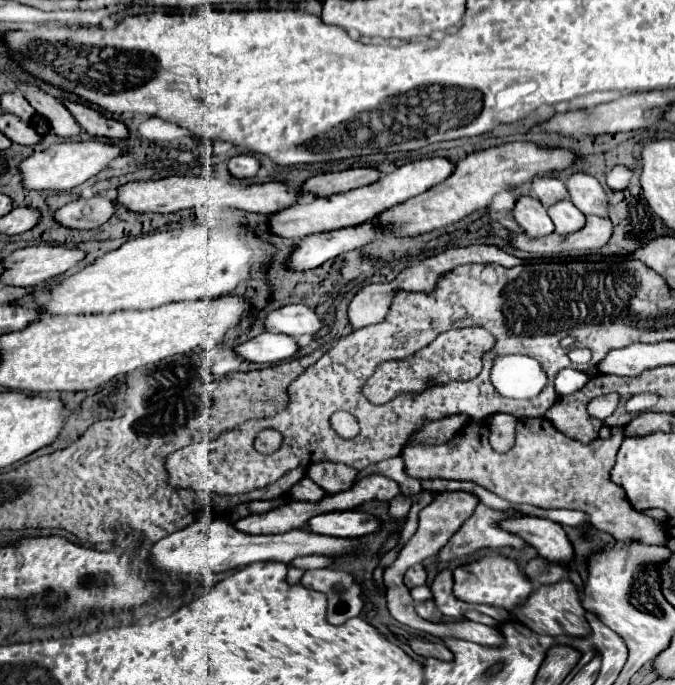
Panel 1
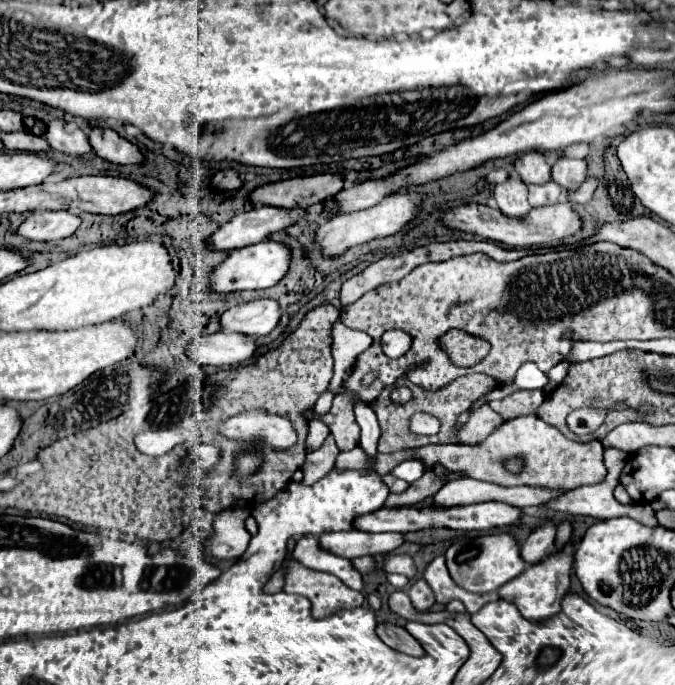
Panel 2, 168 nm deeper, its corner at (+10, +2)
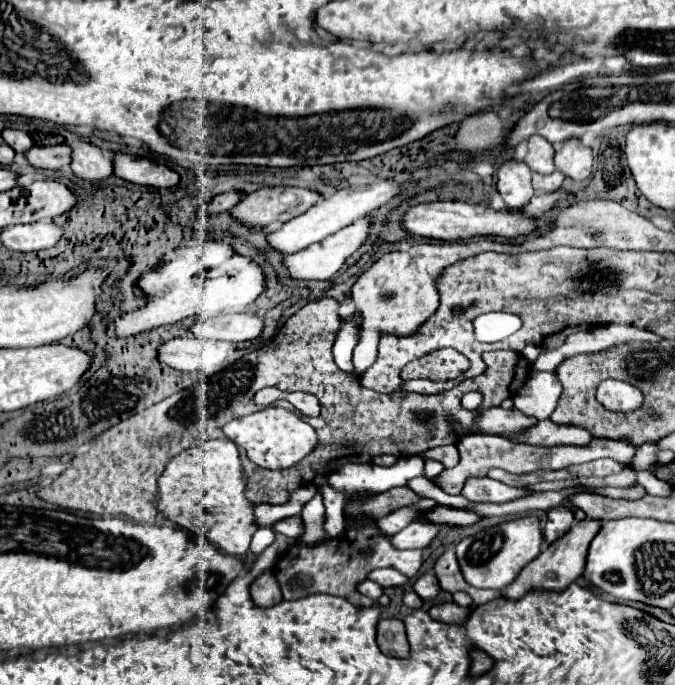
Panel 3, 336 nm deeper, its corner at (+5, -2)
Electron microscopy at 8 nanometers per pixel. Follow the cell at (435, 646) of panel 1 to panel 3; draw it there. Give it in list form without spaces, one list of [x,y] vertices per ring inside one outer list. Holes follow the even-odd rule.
[[[399,618],[379,620],[377,646],[387,656],[407,658],[409,656],[409,644],[407,644],[407,636],[405,636],[405,624]]]

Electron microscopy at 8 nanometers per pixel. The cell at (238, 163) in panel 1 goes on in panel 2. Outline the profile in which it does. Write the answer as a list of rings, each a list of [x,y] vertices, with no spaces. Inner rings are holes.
[[[224,168],[224,170],[214,172],[210,184],[212,184],[212,190],[220,192],[220,190],[238,190],[244,182],[240,180],[240,174],[236,170]]]

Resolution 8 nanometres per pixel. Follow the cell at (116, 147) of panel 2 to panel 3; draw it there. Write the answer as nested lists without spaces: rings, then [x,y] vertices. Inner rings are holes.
[[[115,154],[113,160],[115,174],[123,180],[151,186],[151,188],[173,188],[179,184],[179,174],[163,164],[157,164],[149,158],[129,156],[129,154]]]

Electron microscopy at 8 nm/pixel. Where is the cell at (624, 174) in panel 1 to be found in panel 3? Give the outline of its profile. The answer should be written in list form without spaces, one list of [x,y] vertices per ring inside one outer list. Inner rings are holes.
[[[551,192],[551,194],[535,194],[533,200],[529,200],[523,208],[519,208],[517,212],[525,214],[525,216],[537,216],[543,212],[549,212],[551,208],[557,206],[557,200],[565,196],[563,192]]]

